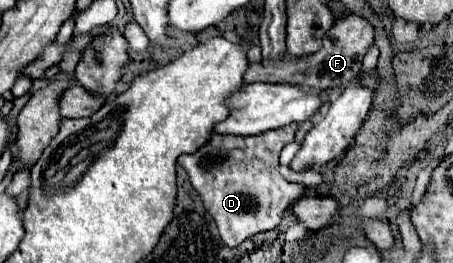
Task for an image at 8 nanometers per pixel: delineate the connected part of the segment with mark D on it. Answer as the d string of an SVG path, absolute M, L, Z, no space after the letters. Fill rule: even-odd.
M292 123L292 125L284 125L280 129L264 131L264 133L258 133L258 135L246 135L246 137L244 135L214 133L212 139L204 147L200 147L196 153L178 157L178 163L186 169L190 181L192 181L192 187L200 193L204 207L214 217L218 231L220 231L220 237L226 245L236 247L238 243L242 243L244 239L248 239L256 233L270 231L270 229L278 227L280 221L284 219L284 213L292 207L292 201L296 203L304 195L306 185L290 183L288 179L284 179L280 175L280 163L278 163L282 147L294 141L296 129L298 129L298 125Z

